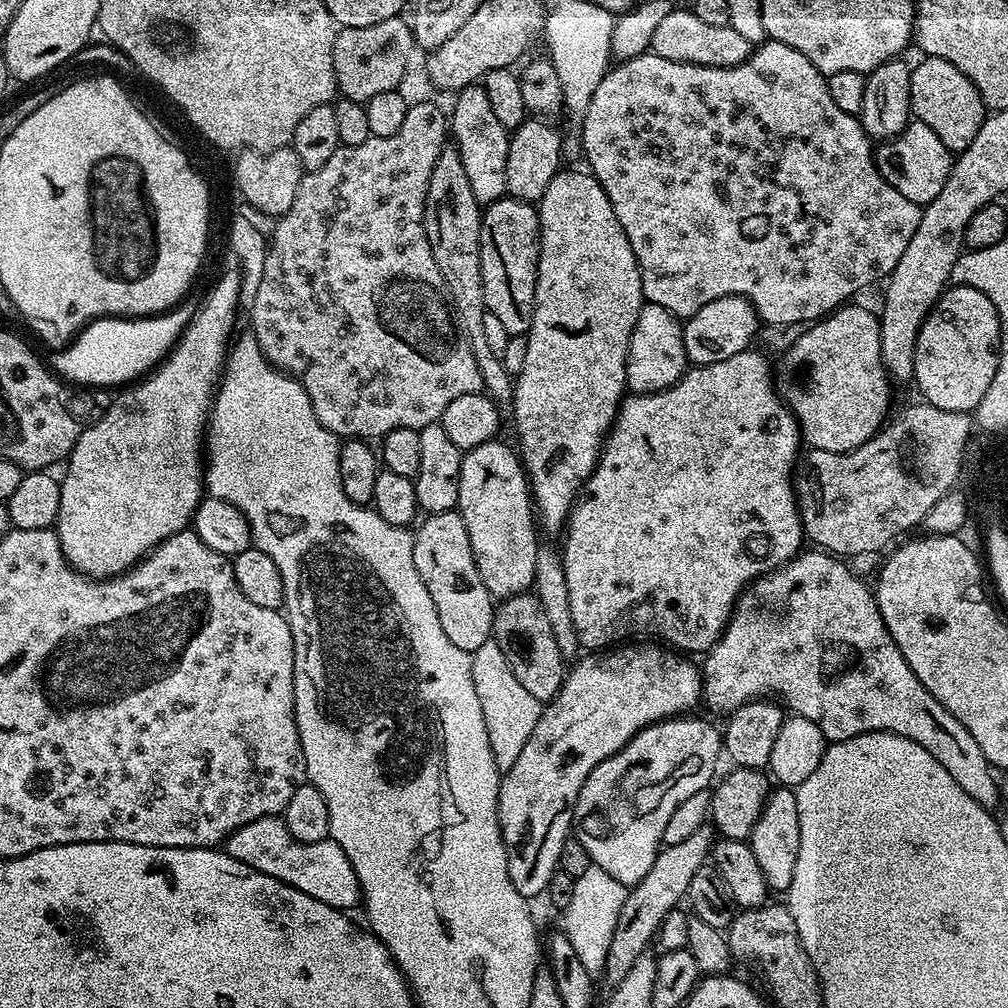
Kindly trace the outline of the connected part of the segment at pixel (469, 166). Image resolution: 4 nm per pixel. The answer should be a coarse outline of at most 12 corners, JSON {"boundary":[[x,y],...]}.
{"boundary":[[479,83],[455,93],[450,136],[480,206],[507,193],[509,129]]}

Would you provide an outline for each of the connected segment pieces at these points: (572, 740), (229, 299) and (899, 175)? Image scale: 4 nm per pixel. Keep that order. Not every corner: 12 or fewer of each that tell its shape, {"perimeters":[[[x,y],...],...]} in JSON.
{"perimeters":[[[659,643],[577,659],[500,781],[518,894],[547,893],[594,766],[702,700]],[[239,267],[72,447],[54,531],[81,576],[193,523]],[[913,119],[874,152],[904,200],[929,204],[954,163],[938,134]]]}

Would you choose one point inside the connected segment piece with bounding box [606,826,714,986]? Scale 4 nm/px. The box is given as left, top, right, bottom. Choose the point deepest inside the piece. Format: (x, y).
(648, 902)

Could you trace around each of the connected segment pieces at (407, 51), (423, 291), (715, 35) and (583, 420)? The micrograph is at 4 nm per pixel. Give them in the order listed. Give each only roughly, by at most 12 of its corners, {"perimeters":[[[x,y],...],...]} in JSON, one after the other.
{"perimeters":[[[400,16],[340,28],[337,91],[361,104],[395,91],[413,29]],[[446,112],[305,172],[250,332],[337,438],[484,387],[424,229]],[[674,10],[651,51],[670,62],[733,68],[754,45],[731,24]],[[595,176],[538,202],[510,407],[567,525],[628,386],[640,267]]]}

